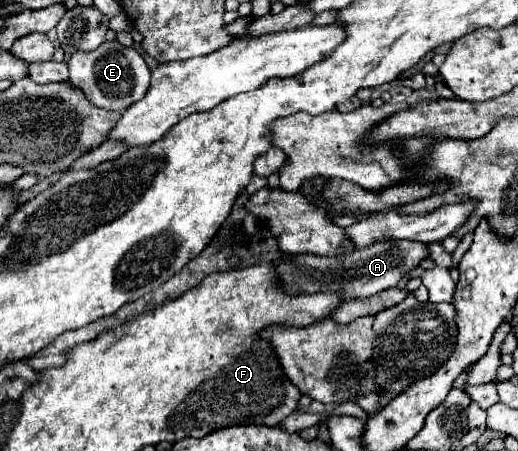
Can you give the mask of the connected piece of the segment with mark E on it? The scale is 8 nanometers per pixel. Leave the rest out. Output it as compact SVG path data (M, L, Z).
M104 41L98 49L90 53L76 51L70 57L68 67L70 67L70 83L80 87L94 105L110 111L128 109L132 103L144 97L150 85L150 69L146 67L142 55L132 47L120 45L118 41Z

